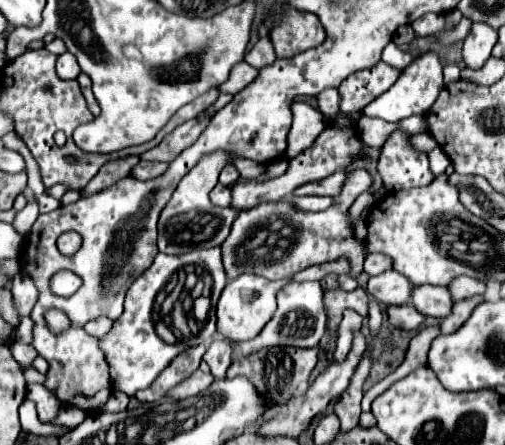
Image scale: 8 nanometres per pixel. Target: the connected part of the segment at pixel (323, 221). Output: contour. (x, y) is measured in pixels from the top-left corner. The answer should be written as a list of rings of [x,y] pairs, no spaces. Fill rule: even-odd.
[[[355,169],[347,173],[347,185],[343,185],[341,193],[333,197],[333,205],[325,211],[299,211],[287,201],[263,203],[253,209],[241,211],[233,221],[229,237],[223,241],[223,265],[229,279],[235,279],[243,273],[255,273],[265,279],[283,279],[291,277],[293,273],[307,269],[311,265],[321,265],[337,259],[351,261],[351,277],[357,279],[363,271],[363,241],[355,235],[349,207],[353,201],[367,189],[371,189],[373,179],[365,169]],[[285,221],[293,227],[293,237],[285,239]]]

